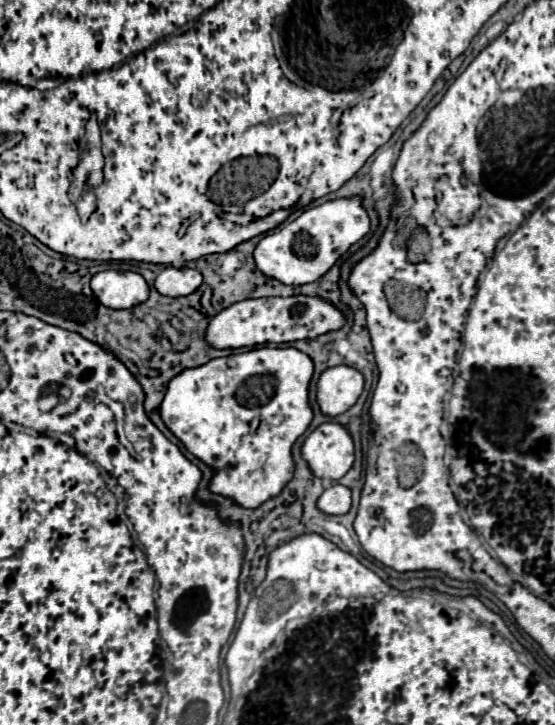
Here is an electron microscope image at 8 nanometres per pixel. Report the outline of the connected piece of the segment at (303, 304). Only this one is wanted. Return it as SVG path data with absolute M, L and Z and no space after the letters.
M320 296L288 298L248 298L216 314L206 330L206 340L214 348L244 348L258 344L286 344L304 338L316 338L346 324L346 316L334 304Z

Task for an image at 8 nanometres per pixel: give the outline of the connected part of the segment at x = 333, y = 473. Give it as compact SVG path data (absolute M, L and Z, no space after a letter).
M326 422L306 438L302 456L314 476L340 480L354 464L354 442L342 424Z

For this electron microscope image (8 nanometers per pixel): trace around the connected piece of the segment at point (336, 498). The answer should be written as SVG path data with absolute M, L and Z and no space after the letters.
M332 484L318 498L318 508L324 514L346 514L352 508L352 492L348 486Z

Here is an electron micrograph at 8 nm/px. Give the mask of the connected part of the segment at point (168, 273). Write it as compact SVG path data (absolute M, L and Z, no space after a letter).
M166 266L154 286L160 294L164 296L188 296L194 290L198 290L202 284L202 274L198 270L192 268L174 268L174 266Z

